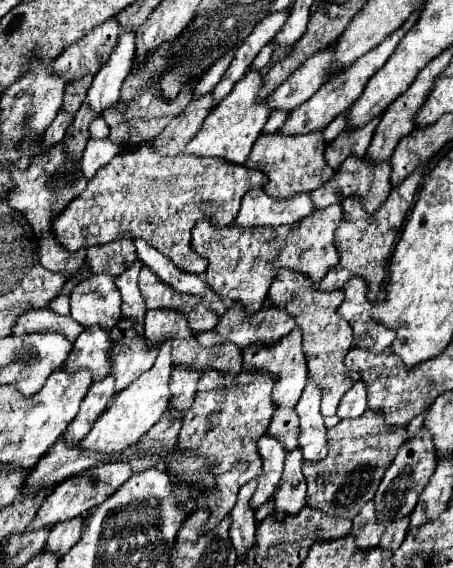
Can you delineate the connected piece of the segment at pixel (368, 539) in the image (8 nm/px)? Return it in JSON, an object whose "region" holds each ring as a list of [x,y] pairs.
{"region":[[[366,503],[362,507],[362,511],[360,511],[360,515],[352,521],[352,537],[356,537],[358,549],[376,547],[380,537],[382,537],[382,533],[384,533],[384,527],[380,527],[376,523],[372,503]]]}

